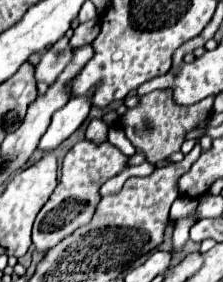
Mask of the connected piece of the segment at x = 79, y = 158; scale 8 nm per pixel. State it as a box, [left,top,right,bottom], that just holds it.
[32,139,130,253]

